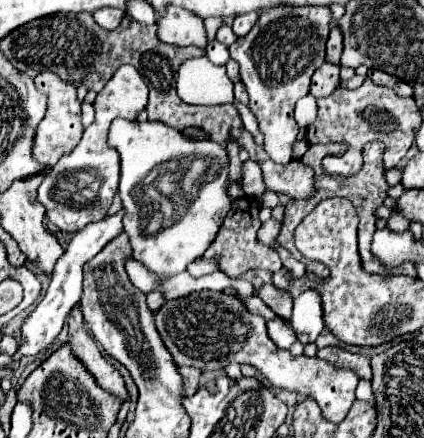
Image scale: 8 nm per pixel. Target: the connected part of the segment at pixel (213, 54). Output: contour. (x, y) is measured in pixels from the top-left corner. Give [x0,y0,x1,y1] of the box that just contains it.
[207,40,231,66]

